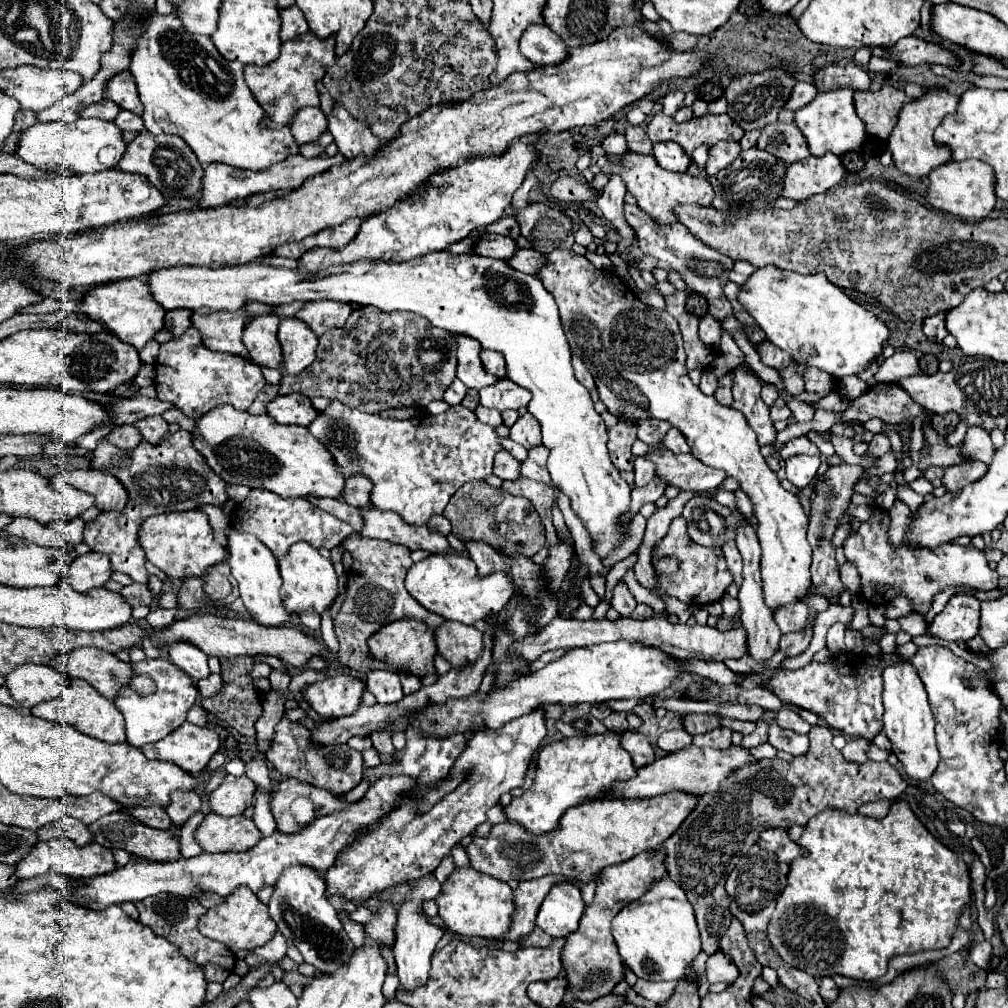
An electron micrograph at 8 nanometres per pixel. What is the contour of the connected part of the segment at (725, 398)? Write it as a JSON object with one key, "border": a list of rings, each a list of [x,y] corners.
{"border":[[[732,374],[722,376],[718,382],[720,382],[720,384],[718,384],[718,390],[714,392],[714,398],[716,398],[720,404],[730,406],[730,404],[734,402],[734,398],[732,398]]]}

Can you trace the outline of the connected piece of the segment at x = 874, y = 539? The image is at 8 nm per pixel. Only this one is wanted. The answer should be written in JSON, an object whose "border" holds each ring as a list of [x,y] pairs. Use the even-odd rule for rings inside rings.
{"border":[[[874,506],[872,518],[868,522],[860,524],[858,532],[850,534],[844,542],[846,558],[858,566],[858,572],[860,572],[860,578],[862,578],[862,596],[866,600],[870,600],[872,604],[878,604],[878,600],[890,602],[896,594],[906,594],[914,604],[914,612],[926,614],[930,610],[930,604],[932,604],[934,596],[938,592],[942,592],[942,588],[954,588],[954,586],[968,586],[968,588],[974,588],[974,590],[996,590],[998,588],[1000,576],[998,576],[996,570],[992,570],[988,566],[984,550],[978,550],[972,544],[958,546],[954,542],[942,544],[940,548],[934,548],[934,550],[914,548],[914,546],[908,546],[908,544],[902,544],[900,548],[892,548],[890,542],[888,542],[888,524],[890,524],[888,510],[884,510],[882,506]]]}

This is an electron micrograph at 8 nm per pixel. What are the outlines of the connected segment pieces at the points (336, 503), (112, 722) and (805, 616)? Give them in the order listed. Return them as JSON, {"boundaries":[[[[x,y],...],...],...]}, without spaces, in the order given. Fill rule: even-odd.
{"boundaries":[[[[310,496],[308,500],[312,504],[316,504],[318,508],[334,514],[336,518],[348,522],[354,528],[354,532],[362,532],[362,514],[360,514],[360,508],[354,508],[354,506],[350,506],[350,504],[342,502],[342,500],[334,500],[334,498],[316,498],[314,500],[314,496]]],[[[72,678],[70,684],[62,690],[62,694],[58,698],[38,704],[30,712],[38,718],[44,718],[44,720],[74,726],[80,732],[84,732],[92,738],[104,740],[104,742],[124,742],[126,740],[122,714],[118,712],[118,708],[114,708],[114,702],[110,698],[104,698],[96,688],[90,688],[90,684],[86,684],[82,678]]],[[[796,602],[796,604],[788,604],[776,610],[774,616],[778,628],[786,634],[786,632],[802,632],[808,624],[816,624],[816,616],[810,620],[810,608],[804,602]]]]}

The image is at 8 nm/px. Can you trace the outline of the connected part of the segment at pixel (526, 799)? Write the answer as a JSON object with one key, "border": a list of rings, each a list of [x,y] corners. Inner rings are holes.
{"border":[[[610,732],[604,736],[564,738],[546,744],[538,756],[538,772],[534,784],[506,808],[506,820],[520,824],[532,834],[546,834],[558,828],[560,818],[572,806],[598,800],[610,792],[614,780],[630,780],[636,776],[630,754],[620,746],[620,736]]]}

